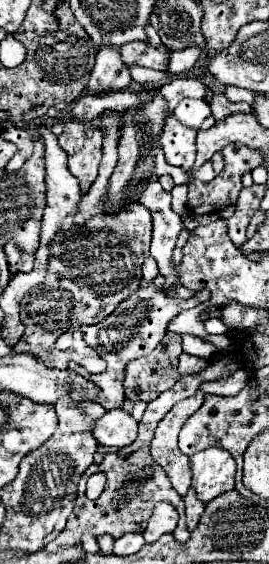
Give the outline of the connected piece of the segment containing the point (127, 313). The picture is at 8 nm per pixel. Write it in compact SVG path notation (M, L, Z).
M154 285L140 287L136 293L132 293L132 297L128 297L126 301L122 301L116 307L116 311L110 317L106 317L100 325L84 325L84 327L80 327L82 333L84 333L86 345L90 345L92 349L96 349L96 353L106 361L106 371L102 371L100 375L88 375L88 371L84 371L82 367L78 367L76 363L70 363L70 369L74 373L86 377L88 381L92 381L96 387L100 387L100 393L98 393L96 401L106 411L122 407L122 403L124 403L122 381L124 381L126 365L132 359L138 359L138 357L144 357L144 355L152 353L154 347L164 337L170 319L176 317L184 309L200 305L202 301L208 301L208 293L200 293L198 291L192 299L184 301L184 299L178 299L178 297L168 297L162 289L156 289Z

